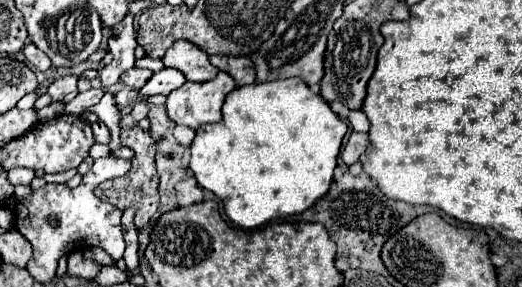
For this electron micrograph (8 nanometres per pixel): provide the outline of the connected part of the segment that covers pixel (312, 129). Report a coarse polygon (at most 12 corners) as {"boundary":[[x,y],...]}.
{"boundary":[[302,79],[236,87],[190,169],[242,229],[329,190],[348,127]]}

